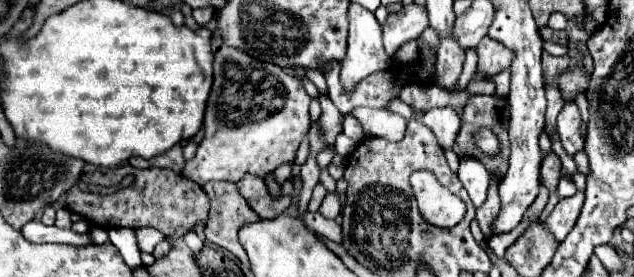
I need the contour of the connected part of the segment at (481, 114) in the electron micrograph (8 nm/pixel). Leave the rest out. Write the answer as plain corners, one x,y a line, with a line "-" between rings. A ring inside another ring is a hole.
472,96
468,100
468,104
464,106
464,112
462,112
462,128
460,128
460,134
456,138
456,144
454,144
454,152
458,156
474,156
478,160
484,162
484,166
490,170
490,172
498,172
498,176
502,178
506,168
508,168
508,154
510,154
510,146
508,146
508,100
502,100
502,98
494,98
494,96
-
482,128
490,128
498,142
500,142
500,154
496,156
488,156
484,154
476,142
474,142
474,134

